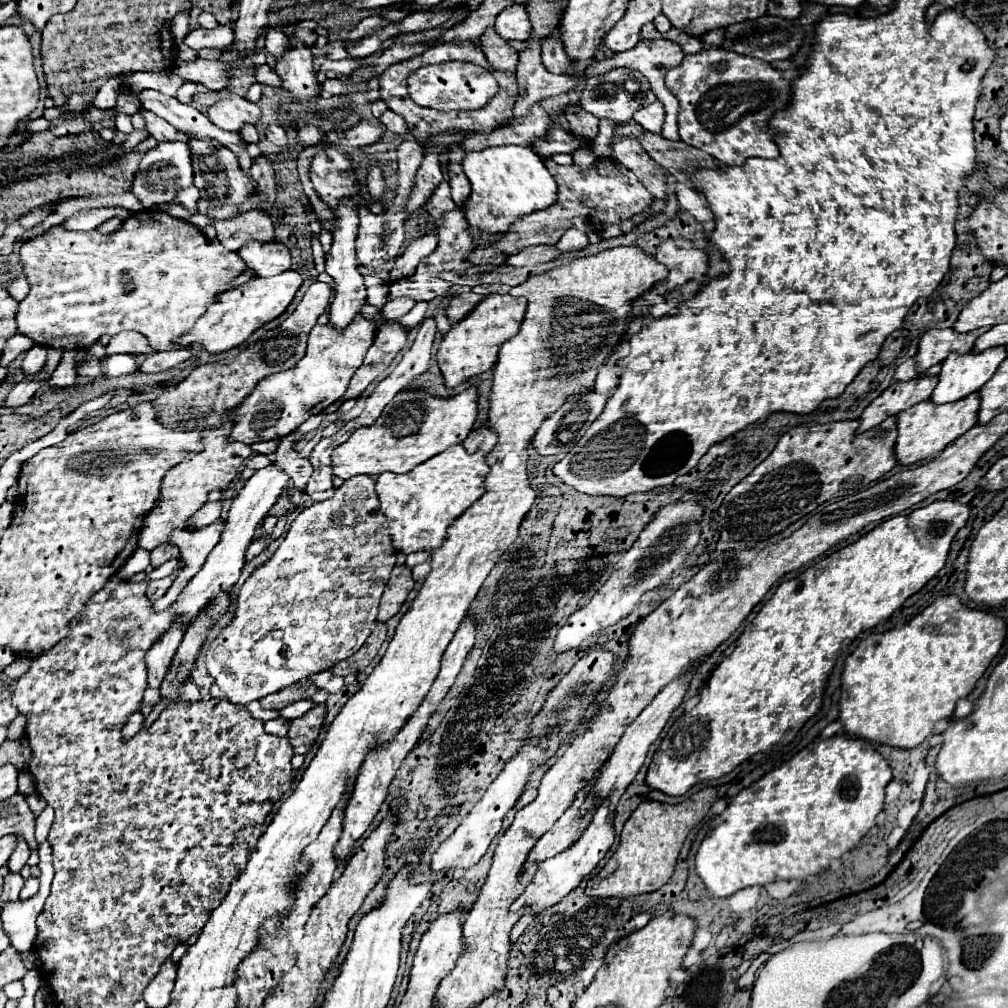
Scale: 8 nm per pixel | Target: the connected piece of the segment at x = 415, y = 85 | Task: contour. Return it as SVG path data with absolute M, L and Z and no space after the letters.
M443 62L421 66L409 76L407 88L411 98L419 106L429 106L435 110L477 110L483 108L499 90L497 80L489 70L469 62Z

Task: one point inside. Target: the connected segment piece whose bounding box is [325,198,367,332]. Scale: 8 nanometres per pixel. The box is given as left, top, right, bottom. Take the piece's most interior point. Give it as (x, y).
(350, 294)

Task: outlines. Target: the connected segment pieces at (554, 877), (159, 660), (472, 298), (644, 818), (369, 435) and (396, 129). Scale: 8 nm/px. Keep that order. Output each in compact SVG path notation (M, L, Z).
M603 804L593 814L593 820L591 820L589 828L583 832L579 842L569 846L567 850L563 850L555 858L549 858L543 864L539 864L533 882L519 896L519 900L513 904L513 910L515 912L521 910L521 914L535 914L537 916L539 912L543 912L543 910L555 906L557 902L561 902L571 890L575 890L579 886L579 882L585 876L589 876L597 868L597 864L605 858L611 844L613 844L613 816L609 816L609 808L607 808L607 804Z
M173 624L171 630L167 630L159 642L155 642L147 652L147 684L151 688L159 688L163 682L163 676L167 674L167 664L171 664L171 656L175 656L175 648L179 646L179 640L183 638L183 630L179 624Z
M463 292L459 296L455 296L447 308L447 318L455 324L459 320L463 320L463 316L467 316L467 312L471 312L479 300L483 300L483 294L473 294L473 292Z
M703 788L681 804L661 804L647 800L625 822L619 846L609 862L599 870L595 878L587 882L585 894L591 898L633 898L639 894L659 890L673 874L681 846L689 832L705 818L717 798L715 788Z
M469 388L449 400L443 398L433 398L423 390L403 390L399 392L391 404L387 404L387 408L383 410L383 414L379 416L379 420L369 426L369 428L359 428L353 432L353 436L341 444L339 448L333 450L333 476L341 476L341 478L351 478L357 474L367 474L367 476L379 476L383 472L397 472L397 474L405 474L411 472L417 464L441 454L445 448L453 446L453 444L461 444L467 434L473 428L473 422L477 418L477 390Z
M385 110L379 120L381 120L381 124L383 124L387 130L391 130L391 132L397 134L397 136L407 136L407 134L411 134L411 128L409 128L407 122L403 120L403 116L395 114L393 110Z

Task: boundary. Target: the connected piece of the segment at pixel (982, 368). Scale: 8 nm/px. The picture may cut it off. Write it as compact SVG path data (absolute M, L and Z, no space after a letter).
M989 348L983 354L951 354L941 364L939 384L929 400L935 404L947 404L977 392L987 380L991 380L1005 356L1005 348Z

